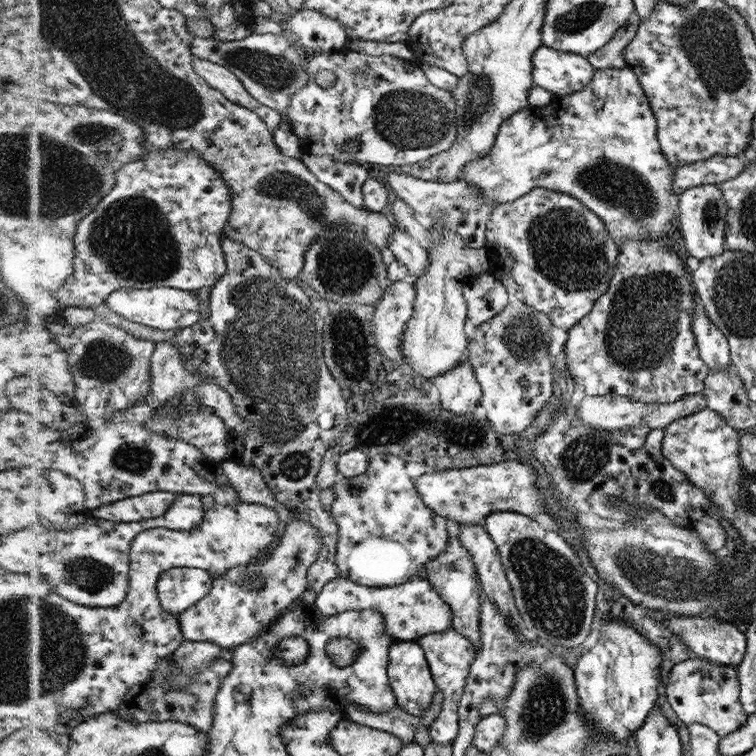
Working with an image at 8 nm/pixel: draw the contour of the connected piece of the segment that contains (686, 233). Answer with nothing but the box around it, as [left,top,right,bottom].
[678,184,729,261]

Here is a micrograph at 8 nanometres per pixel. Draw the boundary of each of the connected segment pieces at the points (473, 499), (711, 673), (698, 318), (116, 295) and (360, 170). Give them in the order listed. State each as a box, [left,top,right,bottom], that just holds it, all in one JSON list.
[[414,462,544,524],[666,656,748,737],[693,290,732,371],[106,287,202,330],[300,153,370,208]]

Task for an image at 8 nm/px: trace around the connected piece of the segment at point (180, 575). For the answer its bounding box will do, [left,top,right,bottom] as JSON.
[158,567,216,614]

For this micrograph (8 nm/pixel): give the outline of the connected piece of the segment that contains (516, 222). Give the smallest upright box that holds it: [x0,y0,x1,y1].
[484,188,618,329]

